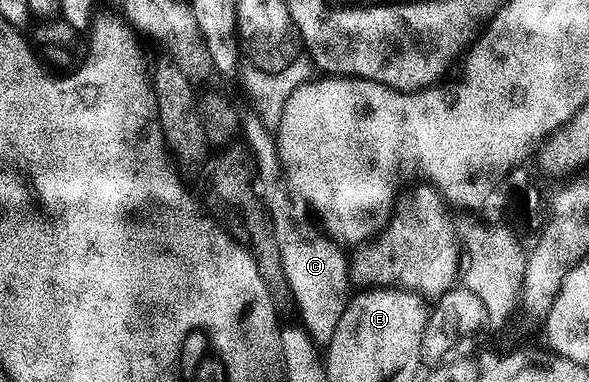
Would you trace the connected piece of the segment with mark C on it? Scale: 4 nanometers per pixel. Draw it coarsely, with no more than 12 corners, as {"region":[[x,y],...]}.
{"region":[[242,116],[255,195],[316,344],[347,308],[348,256],[288,187],[275,136]]}

